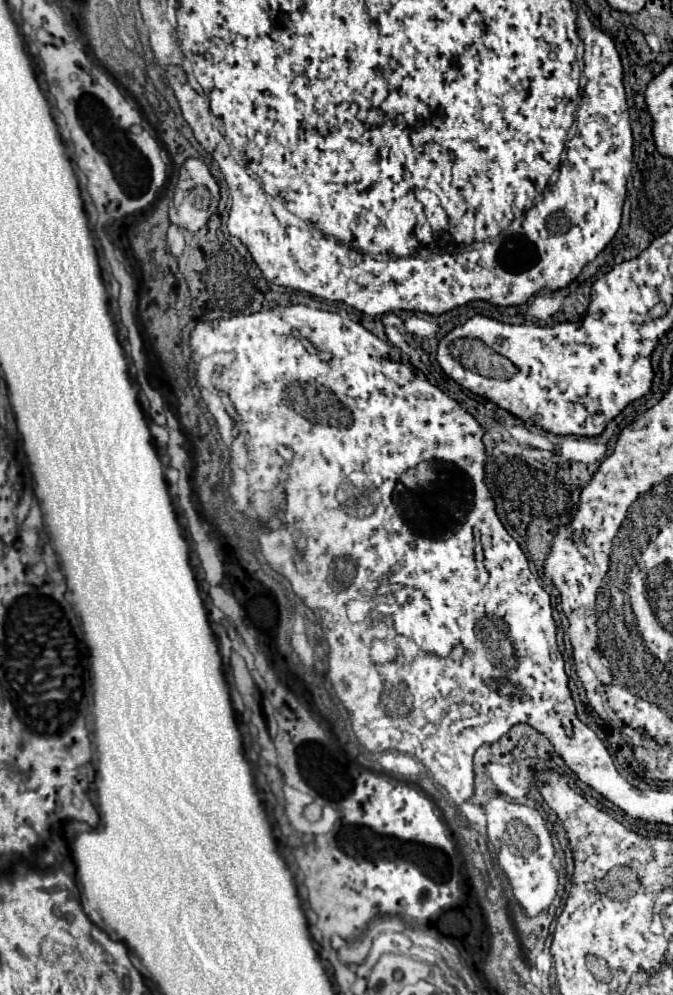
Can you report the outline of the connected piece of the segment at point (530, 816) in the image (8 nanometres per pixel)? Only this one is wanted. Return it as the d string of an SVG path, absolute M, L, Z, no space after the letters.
M494 798L486 804L486 816L488 840L496 848L498 864L510 880L512 894L518 900L522 912L532 918L552 904L558 890L558 874L550 866L554 858L554 848L546 820L540 809L528 808L516 802L506 802L502 798Z

